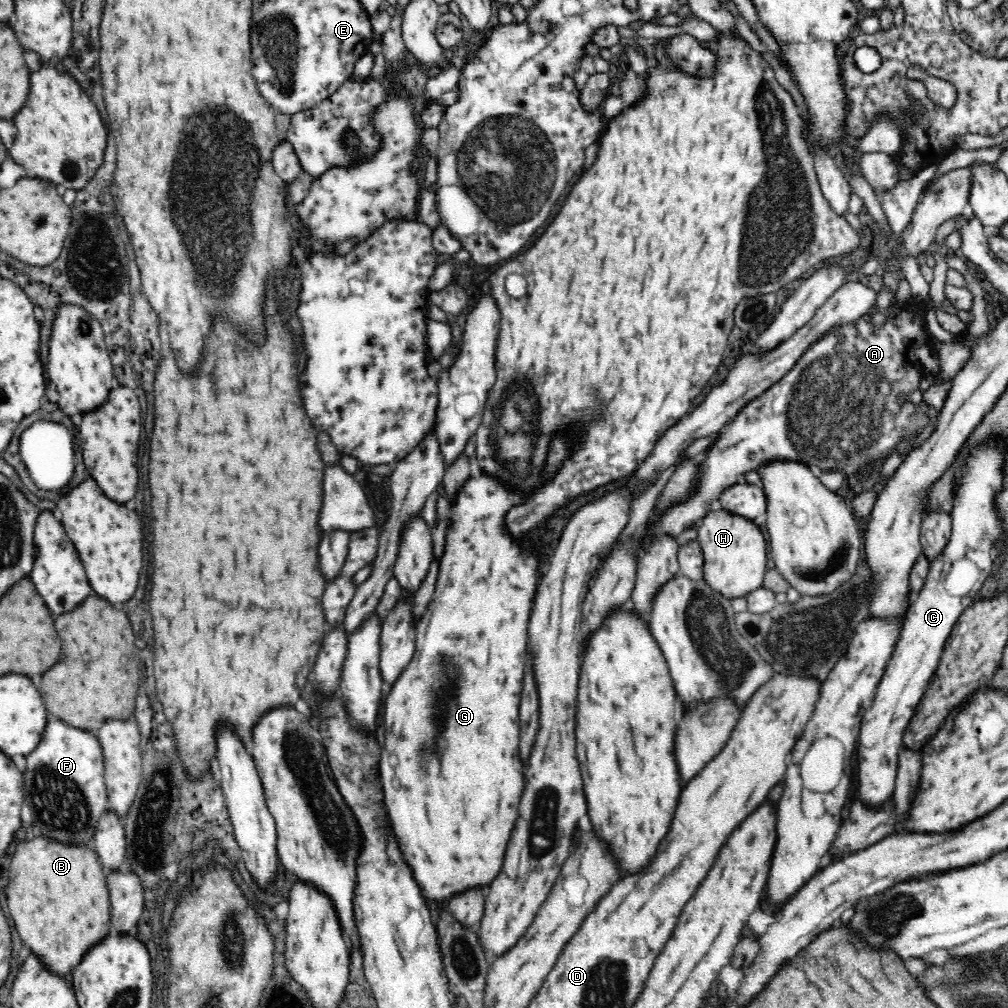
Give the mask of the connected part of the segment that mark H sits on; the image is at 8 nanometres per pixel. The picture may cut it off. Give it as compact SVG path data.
M722 508L702 518L696 540L703 552L703 579L712 590L728 600L734 600L762 587L768 560L766 538L752 520Z

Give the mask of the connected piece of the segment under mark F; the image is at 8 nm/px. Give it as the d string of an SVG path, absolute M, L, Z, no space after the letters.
M48 716L40 742L25 758L26 808L34 814L30 832L40 832L42 836L64 844L88 842L96 832L100 816L108 810L109 801L104 782L104 755L98 737L92 731L72 728L70 724Z

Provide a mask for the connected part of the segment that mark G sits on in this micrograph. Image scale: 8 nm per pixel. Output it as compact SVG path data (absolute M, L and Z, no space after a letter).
M480 471L477 477L470 477L455 496L449 509L451 525L445 534L445 545L434 592L423 617L416 625L415 652L412 660L400 673L398 680L390 688L384 704L384 749L380 752L380 778L385 795L385 807L396 834L398 847L404 855L404 861L410 865L414 880L418 881L422 895L429 902L446 903L451 896L460 895L469 888L486 887L502 868L507 844L518 818L518 807L525 788L524 769L519 755L520 721L519 704L522 692L522 680L526 669L526 650L529 641L529 620L533 598L540 581L538 576L538 558L536 552L528 552L522 543L510 536L506 530L504 516L516 504L524 504L526 497L510 487L502 485L496 477Z

